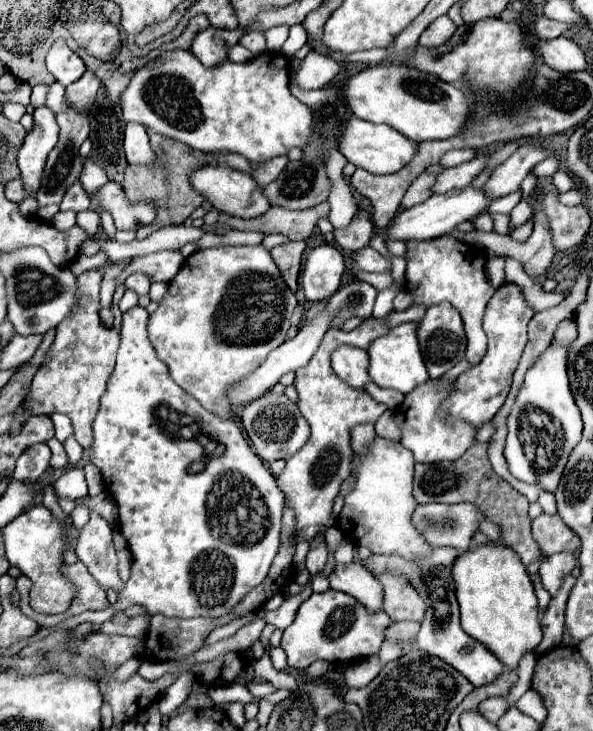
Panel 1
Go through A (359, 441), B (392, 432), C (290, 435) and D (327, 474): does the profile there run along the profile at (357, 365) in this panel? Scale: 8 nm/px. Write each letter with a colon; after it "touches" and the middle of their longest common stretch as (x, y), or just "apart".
A: apart
B: apart
C: apart
D: touches (336, 373)

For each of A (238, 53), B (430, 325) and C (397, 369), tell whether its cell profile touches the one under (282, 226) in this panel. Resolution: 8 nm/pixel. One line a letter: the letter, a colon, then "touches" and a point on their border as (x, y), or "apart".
A: apart
B: apart
C: apart

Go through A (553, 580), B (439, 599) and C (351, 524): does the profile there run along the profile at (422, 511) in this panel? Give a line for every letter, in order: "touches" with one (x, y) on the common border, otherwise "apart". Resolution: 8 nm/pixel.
A: apart
B: touches (449, 547)
C: touches (417, 529)

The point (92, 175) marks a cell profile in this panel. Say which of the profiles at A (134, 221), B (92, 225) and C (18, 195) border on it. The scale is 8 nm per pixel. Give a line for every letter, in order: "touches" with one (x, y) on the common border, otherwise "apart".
A: touches (99, 188)
B: apart
C: apart

